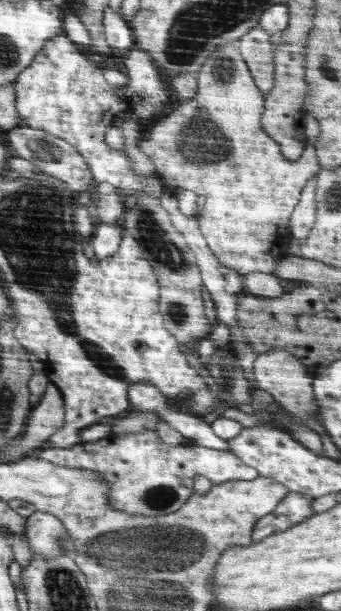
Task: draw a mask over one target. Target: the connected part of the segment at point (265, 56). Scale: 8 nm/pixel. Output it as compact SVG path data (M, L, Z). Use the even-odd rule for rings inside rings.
M260 25L245 34L236 42L237 49L244 57L252 78L263 96L274 86L274 52L275 46L270 42L270 36Z

